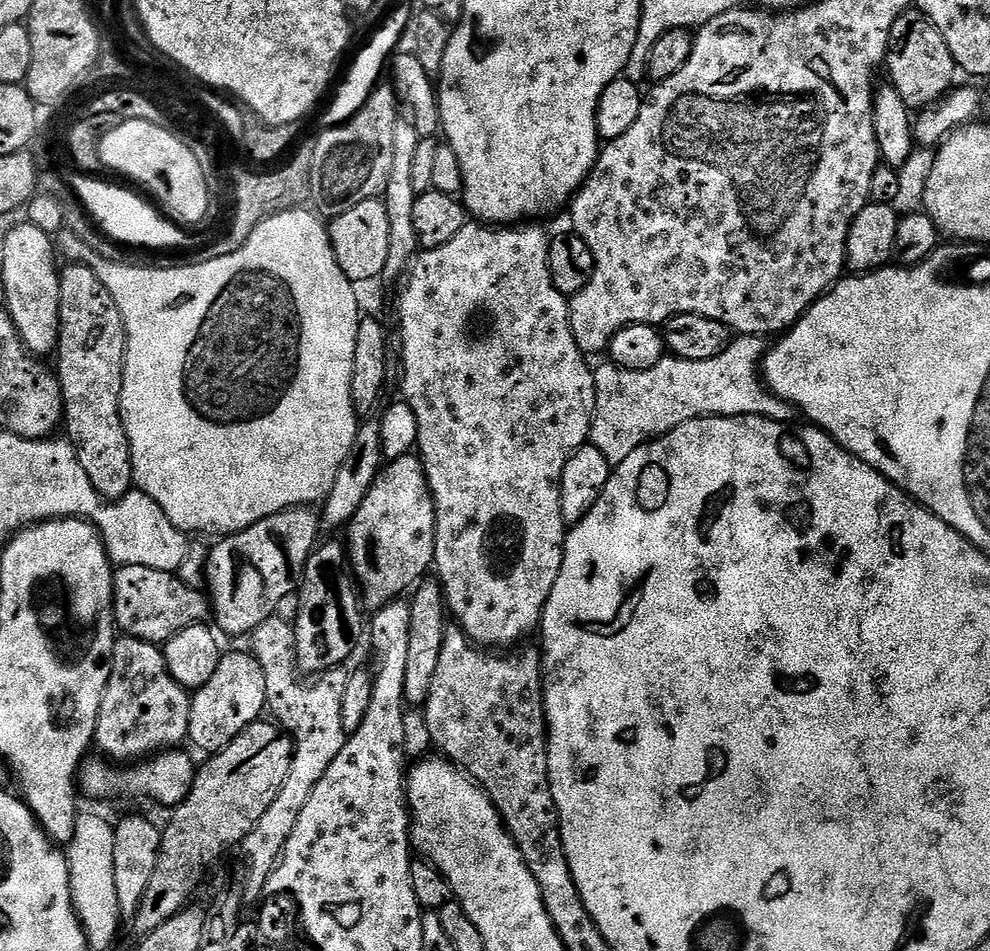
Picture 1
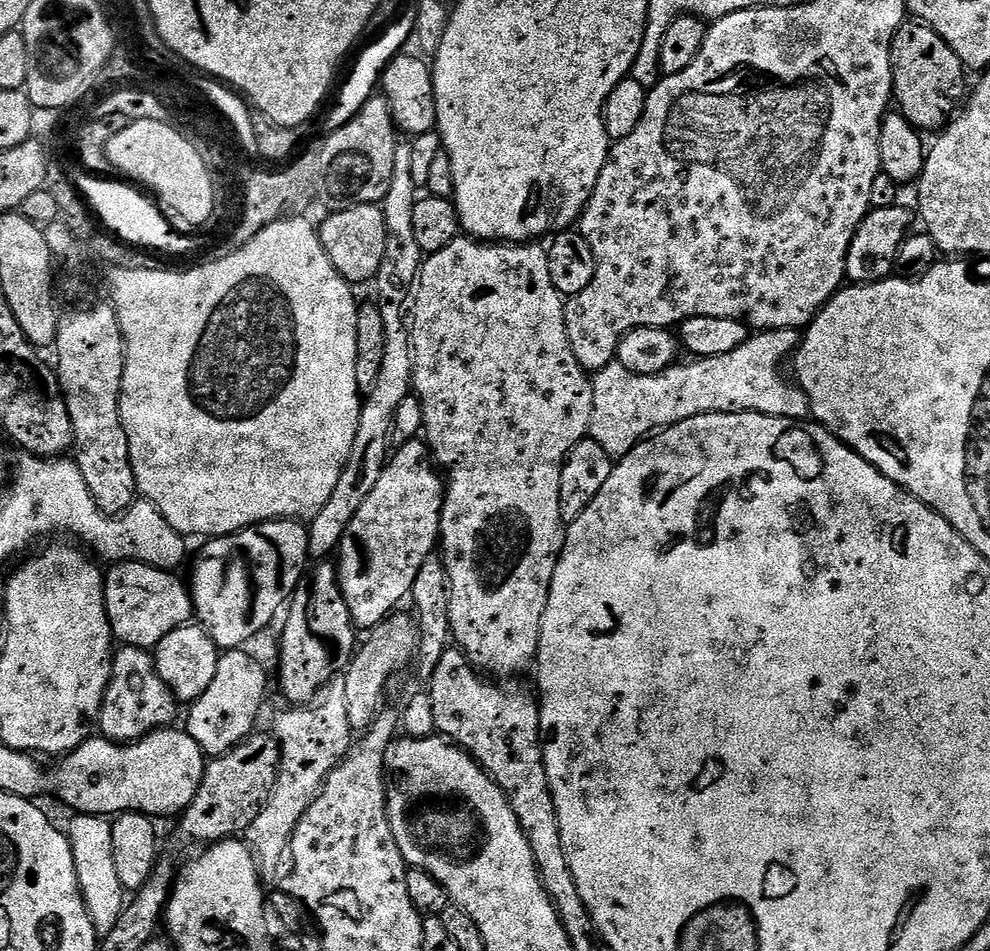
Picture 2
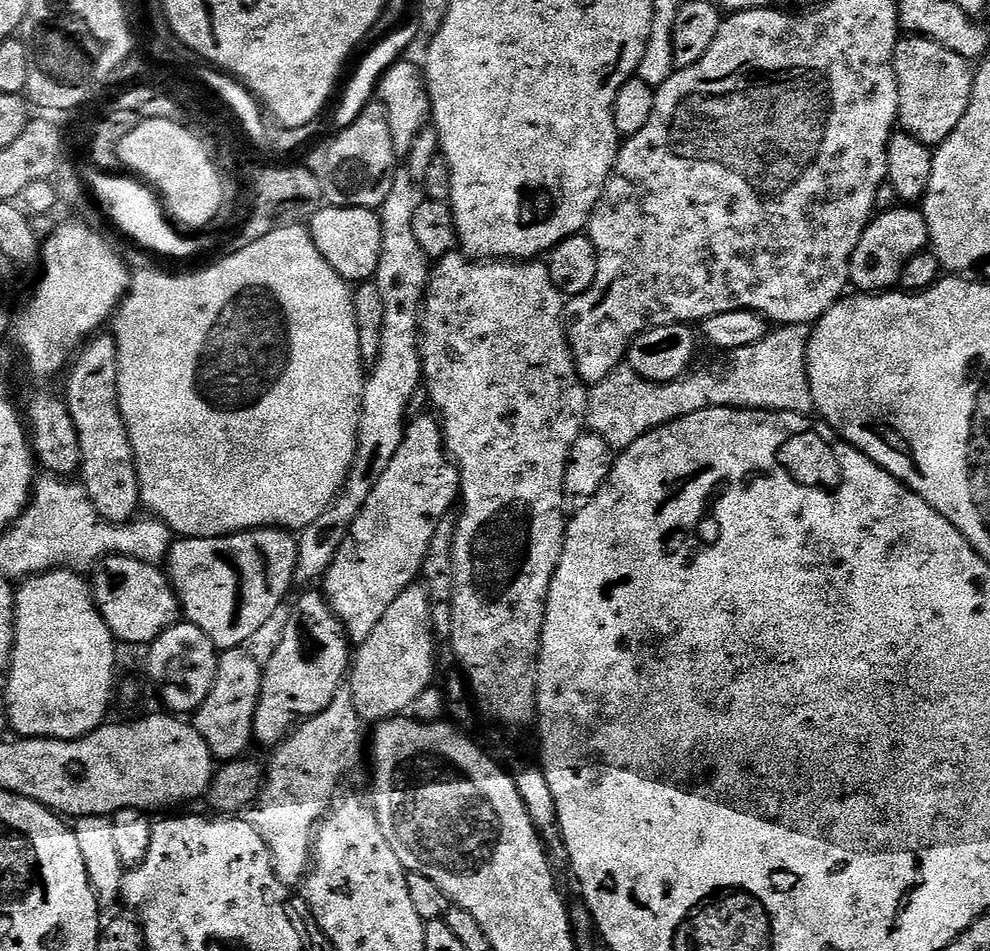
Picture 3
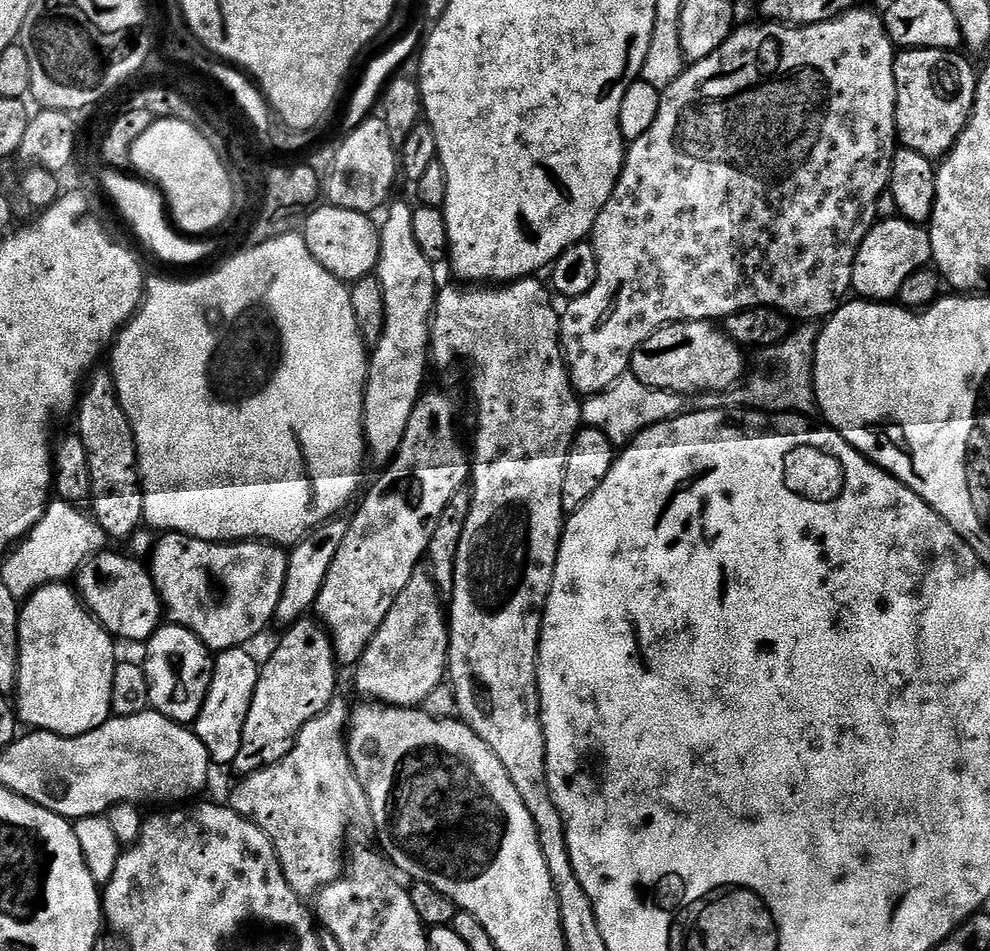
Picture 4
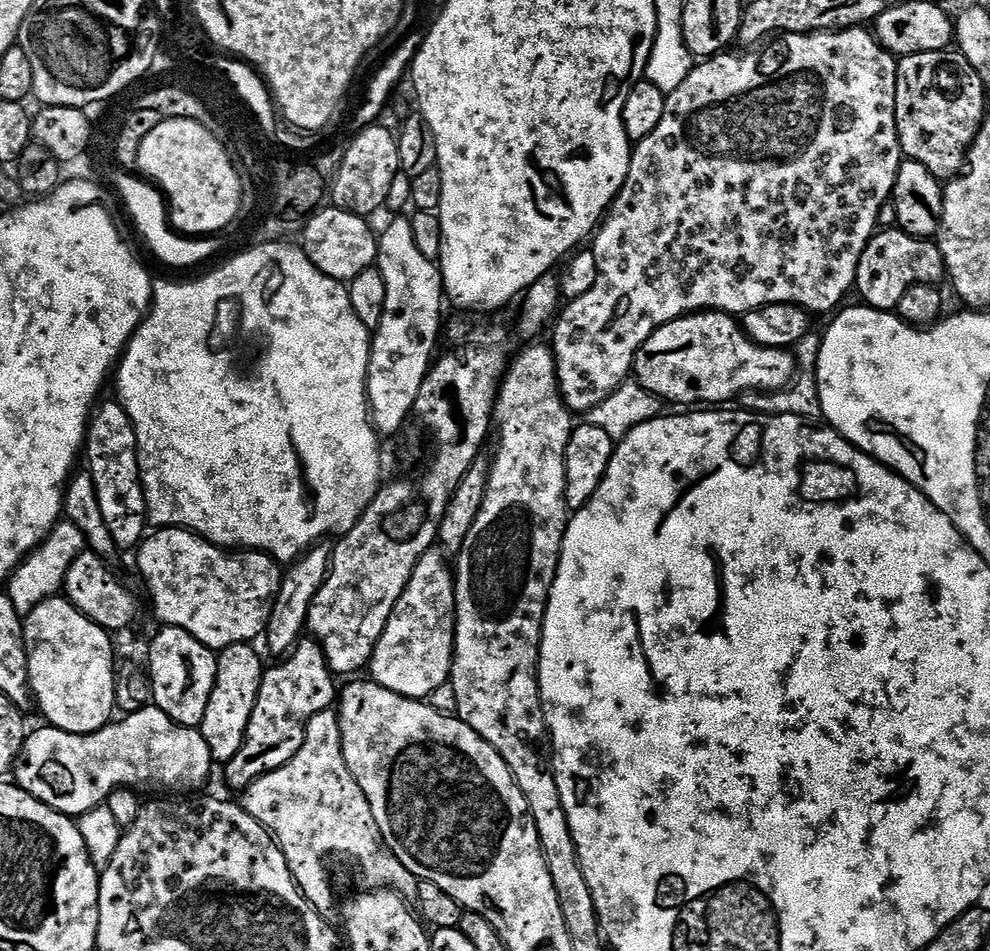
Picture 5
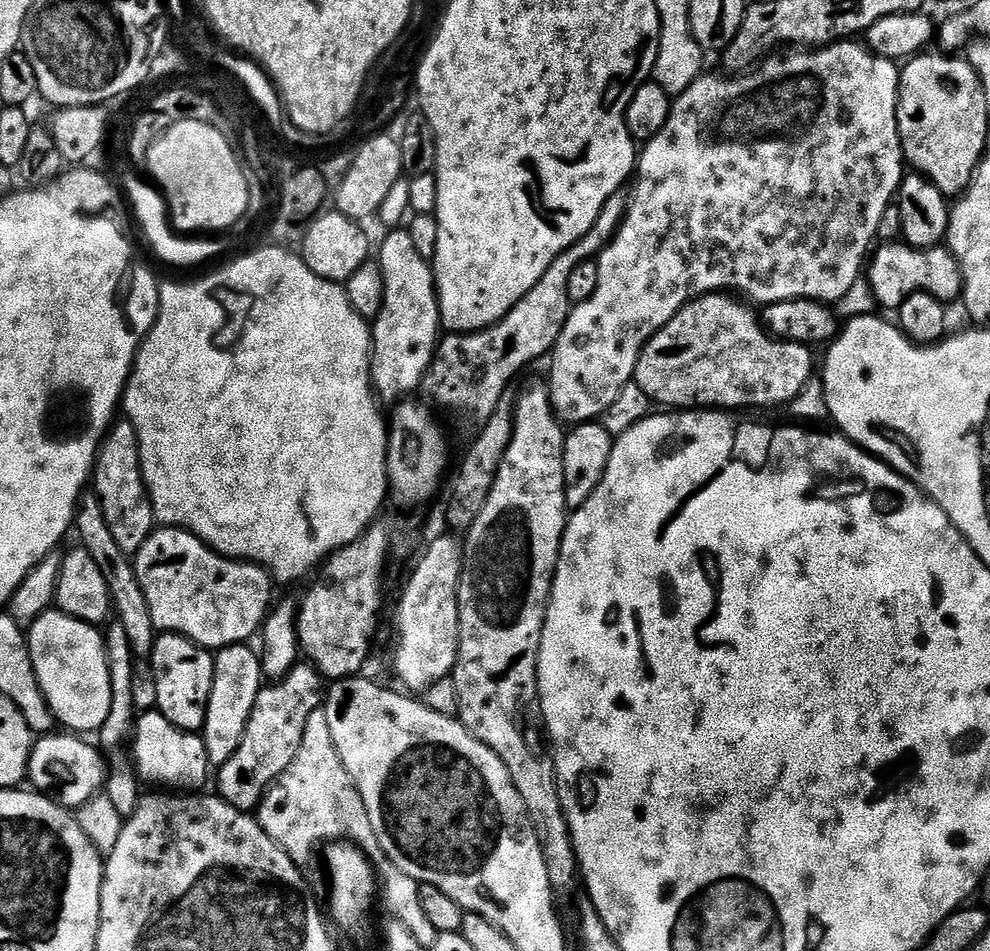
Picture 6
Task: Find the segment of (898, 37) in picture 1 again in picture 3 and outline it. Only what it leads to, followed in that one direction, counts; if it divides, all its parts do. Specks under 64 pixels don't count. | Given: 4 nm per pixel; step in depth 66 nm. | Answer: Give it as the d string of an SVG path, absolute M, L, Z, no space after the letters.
M915 34L896 41L896 61L894 70L898 78L898 124L903 131L909 132L914 139L929 146L939 146L943 140L948 140L954 134L954 126L962 122L962 114L970 106L972 93L972 78L974 68L969 61L964 60L954 50L946 50L938 42Z

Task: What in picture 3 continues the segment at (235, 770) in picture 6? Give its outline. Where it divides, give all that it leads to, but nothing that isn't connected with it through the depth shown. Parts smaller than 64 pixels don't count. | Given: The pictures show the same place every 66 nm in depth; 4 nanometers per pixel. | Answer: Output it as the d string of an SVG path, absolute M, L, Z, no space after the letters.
M308 590L296 604L268 664L263 665L260 697L252 723L252 738L258 745L279 746L301 722L330 706L350 672L350 641L335 610L320 590Z

